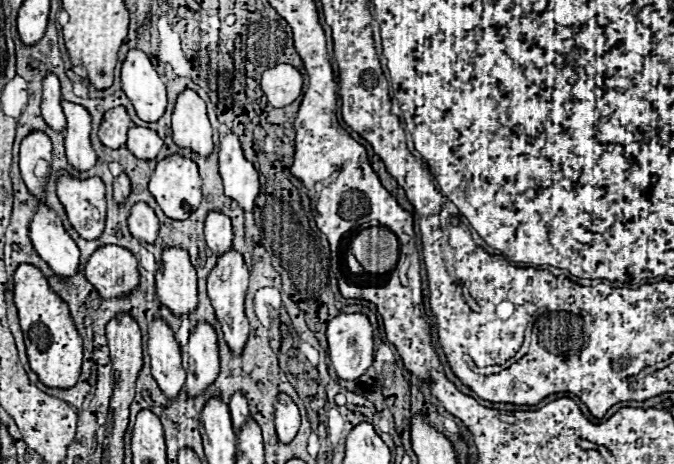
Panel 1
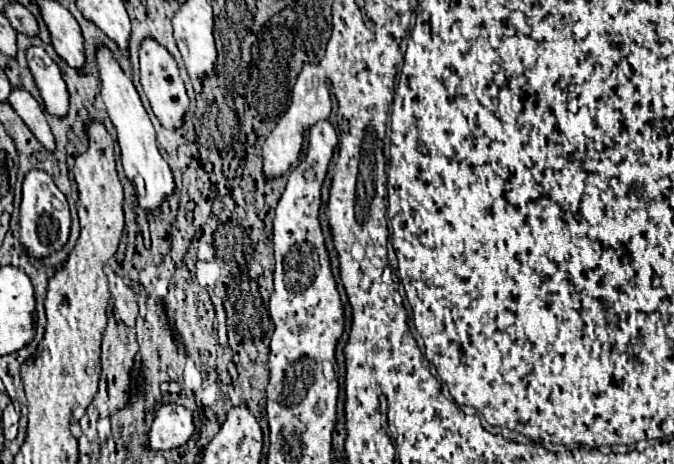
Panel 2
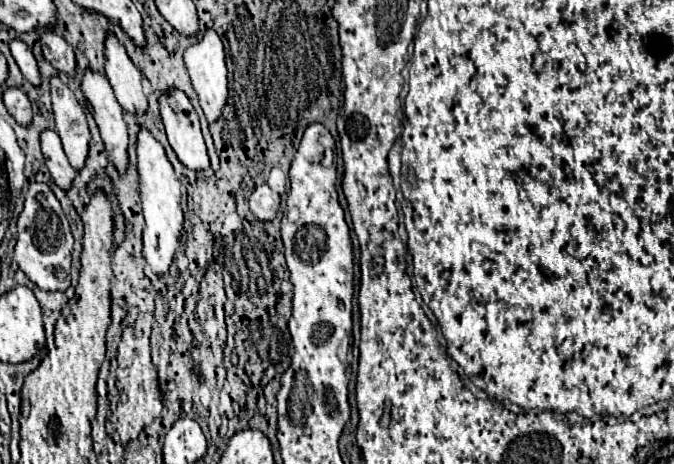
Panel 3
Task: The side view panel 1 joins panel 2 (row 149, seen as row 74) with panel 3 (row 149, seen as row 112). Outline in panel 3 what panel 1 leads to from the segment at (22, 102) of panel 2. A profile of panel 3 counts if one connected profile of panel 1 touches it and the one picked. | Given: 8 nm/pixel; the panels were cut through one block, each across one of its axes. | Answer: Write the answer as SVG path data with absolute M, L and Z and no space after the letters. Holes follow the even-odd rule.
M48 130L48 132L42 132L40 140L42 140L42 154L46 160L46 168L54 180L54 184L62 190L70 190L70 186L76 178L76 170L68 164L68 158L60 144L60 136L54 130Z

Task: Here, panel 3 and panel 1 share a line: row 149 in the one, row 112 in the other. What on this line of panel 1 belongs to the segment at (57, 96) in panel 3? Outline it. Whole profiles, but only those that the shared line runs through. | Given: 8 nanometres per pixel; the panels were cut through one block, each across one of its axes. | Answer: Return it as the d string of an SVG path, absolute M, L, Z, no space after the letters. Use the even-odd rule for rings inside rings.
M62 100L64 116L66 116L66 130L64 130L64 146L68 162L84 172L96 164L94 148L90 146L90 114L84 106L72 104Z

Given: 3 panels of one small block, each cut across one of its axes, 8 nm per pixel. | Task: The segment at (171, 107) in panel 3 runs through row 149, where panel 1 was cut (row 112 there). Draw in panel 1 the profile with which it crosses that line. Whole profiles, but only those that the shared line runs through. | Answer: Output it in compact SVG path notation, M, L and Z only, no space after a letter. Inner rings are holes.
M184 90L172 110L172 138L178 146L208 156L214 148L212 128L206 116L206 104L196 92Z

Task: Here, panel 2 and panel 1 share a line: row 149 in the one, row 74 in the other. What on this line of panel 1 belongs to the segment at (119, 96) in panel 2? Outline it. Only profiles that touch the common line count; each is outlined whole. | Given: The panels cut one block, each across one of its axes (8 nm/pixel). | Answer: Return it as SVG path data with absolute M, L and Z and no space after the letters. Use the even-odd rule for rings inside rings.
M132 48L122 62L120 72L122 92L132 100L136 114L144 122L156 122L166 110L166 86L164 80L158 76L154 66L150 64L148 56Z

